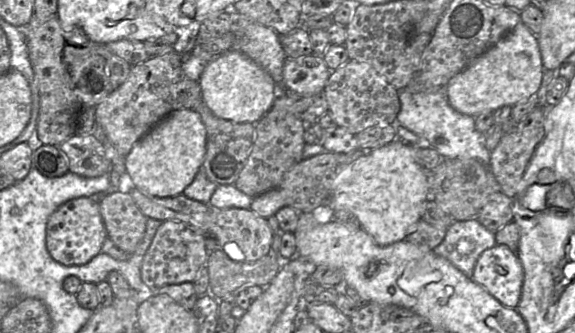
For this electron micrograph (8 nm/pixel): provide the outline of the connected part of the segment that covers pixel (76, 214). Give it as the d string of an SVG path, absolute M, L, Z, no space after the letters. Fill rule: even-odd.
M78 197L60 205L48 218L46 247L51 257L63 265L83 265L102 252L107 232L99 202L91 197Z

